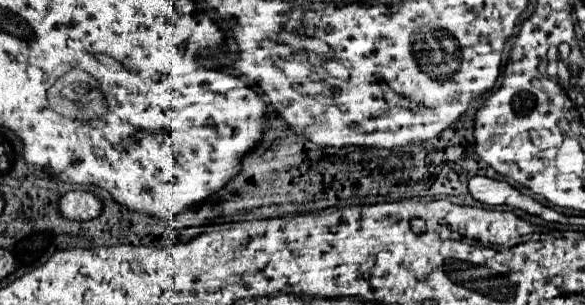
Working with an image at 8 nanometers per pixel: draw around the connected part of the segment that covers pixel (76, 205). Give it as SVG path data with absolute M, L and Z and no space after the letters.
M79 189L79 191L65 193L59 201L59 209L61 209L61 215L67 219L87 221L87 219L99 217L103 209L103 201L95 193Z

